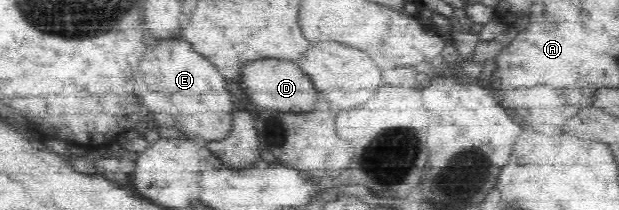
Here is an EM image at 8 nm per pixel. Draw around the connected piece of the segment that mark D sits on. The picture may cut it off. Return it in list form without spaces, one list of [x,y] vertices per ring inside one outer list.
[[[251,59],[241,67],[241,87],[251,99],[248,103],[259,105],[263,109],[279,109],[281,111],[309,111],[311,103],[317,99],[317,91],[313,89],[307,75],[287,59]]]

